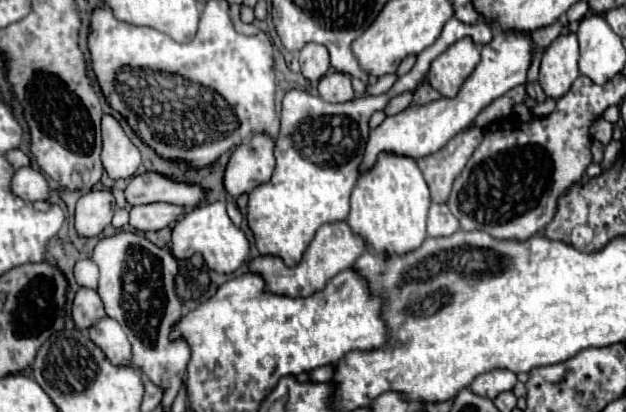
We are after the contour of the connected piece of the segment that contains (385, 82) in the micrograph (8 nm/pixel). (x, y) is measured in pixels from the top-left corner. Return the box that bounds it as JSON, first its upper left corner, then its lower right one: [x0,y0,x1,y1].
[365,75,397,96]

